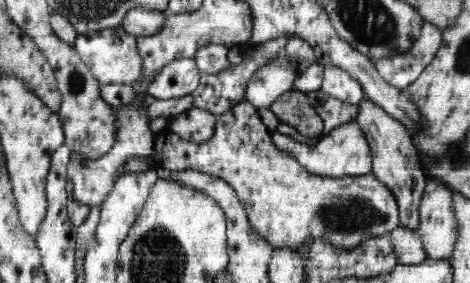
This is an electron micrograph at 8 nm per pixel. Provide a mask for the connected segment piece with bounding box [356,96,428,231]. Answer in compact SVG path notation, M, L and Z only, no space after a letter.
M366 96L356 105L358 105L356 121L371 146L371 172L395 196L399 208L399 226L417 231L420 226L420 200L428 176L420 154L412 142L411 133L400 121Z

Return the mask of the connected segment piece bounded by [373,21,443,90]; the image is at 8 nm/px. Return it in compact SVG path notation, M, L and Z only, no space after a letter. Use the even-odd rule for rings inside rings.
M424 21L420 36L405 53L375 60L373 65L387 84L405 90L432 62L442 40L443 32L432 22Z

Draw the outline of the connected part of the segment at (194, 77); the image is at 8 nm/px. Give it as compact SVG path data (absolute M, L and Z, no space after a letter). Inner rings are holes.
M178 58L156 74L149 84L149 94L158 100L170 100L192 94L201 79L200 69L194 58Z

